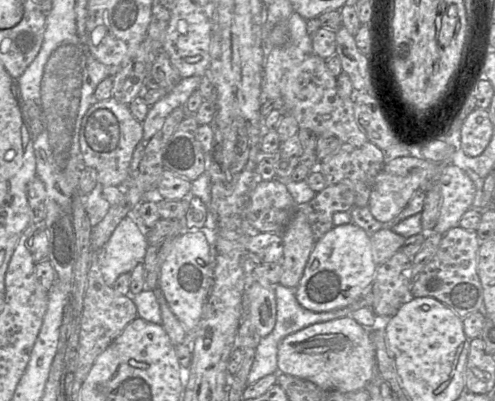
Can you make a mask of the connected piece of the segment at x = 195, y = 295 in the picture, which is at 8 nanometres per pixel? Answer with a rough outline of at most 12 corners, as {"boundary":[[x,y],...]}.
{"boundary":[[201,232],[172,238],[157,289],[187,333],[213,280]]}

